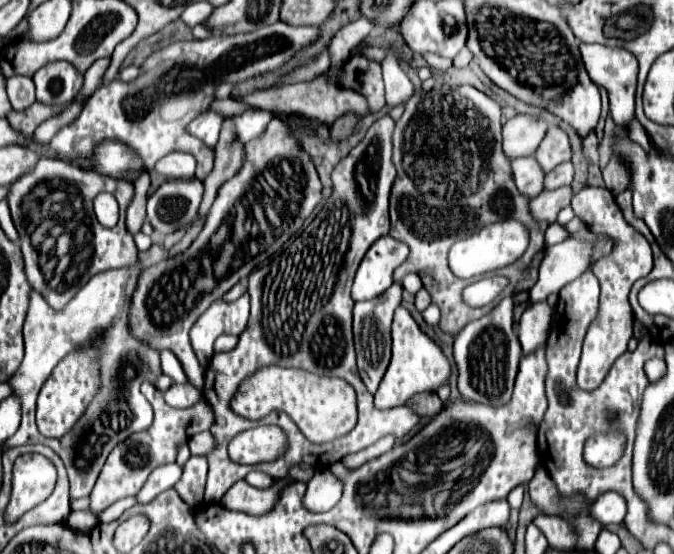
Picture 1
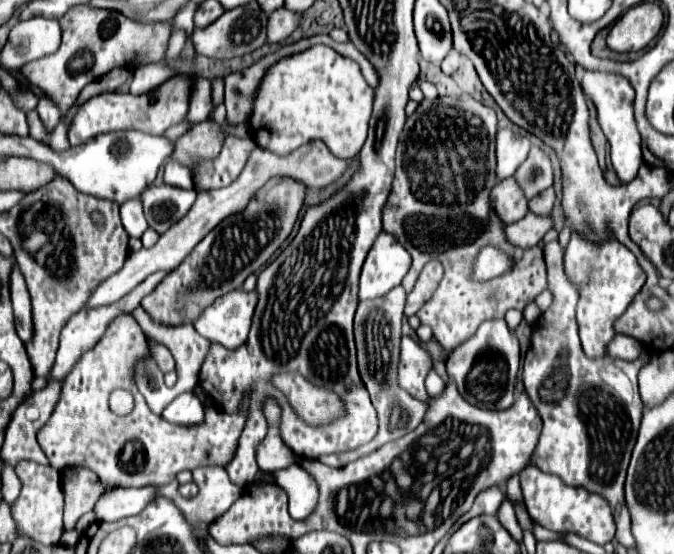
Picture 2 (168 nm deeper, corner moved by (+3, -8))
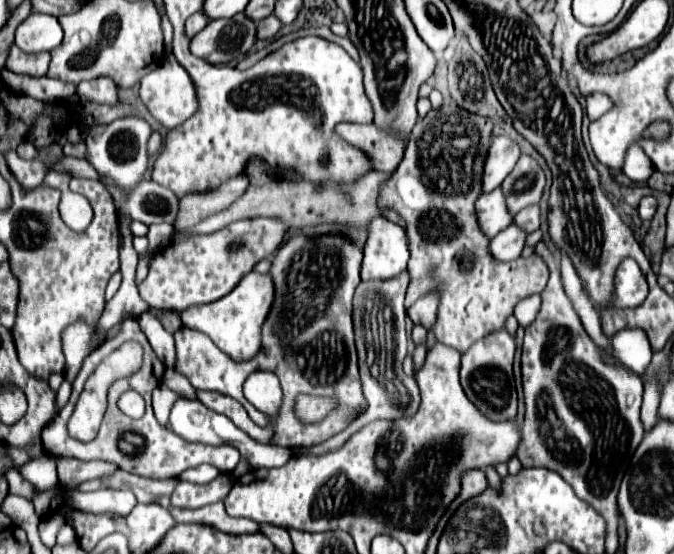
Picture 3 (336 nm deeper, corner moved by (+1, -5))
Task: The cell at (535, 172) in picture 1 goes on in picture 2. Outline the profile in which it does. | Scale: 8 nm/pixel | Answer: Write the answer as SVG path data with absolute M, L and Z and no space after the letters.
M514 178L502 180L502 182L498 182L492 188L492 192L490 192L490 206L494 208L494 212L498 214L498 218L504 224L518 222L528 212L524 194L520 192L520 188L516 188L516 180Z

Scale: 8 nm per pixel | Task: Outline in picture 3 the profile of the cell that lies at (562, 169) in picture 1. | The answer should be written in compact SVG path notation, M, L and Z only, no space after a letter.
M530 205L514 215L514 223L524 231L532 233L540 227L540 205Z

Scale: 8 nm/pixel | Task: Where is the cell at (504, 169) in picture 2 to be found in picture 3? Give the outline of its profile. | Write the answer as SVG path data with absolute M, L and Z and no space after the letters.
M506 135L494 137L484 169L484 193L502 185L502 181L512 173L520 157L520 147Z

